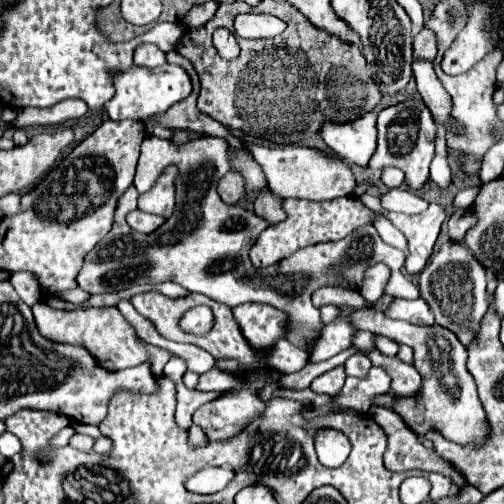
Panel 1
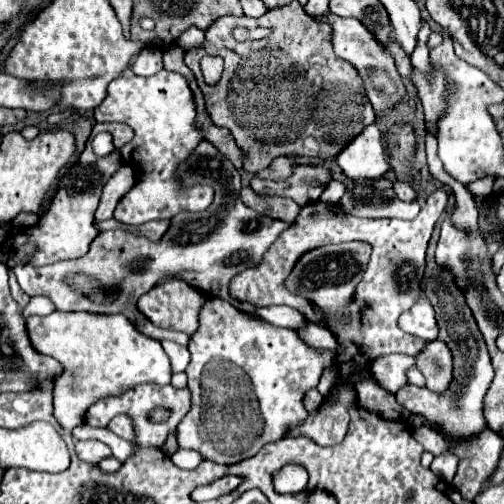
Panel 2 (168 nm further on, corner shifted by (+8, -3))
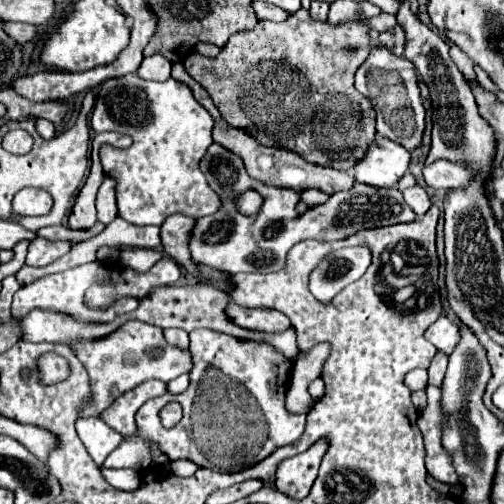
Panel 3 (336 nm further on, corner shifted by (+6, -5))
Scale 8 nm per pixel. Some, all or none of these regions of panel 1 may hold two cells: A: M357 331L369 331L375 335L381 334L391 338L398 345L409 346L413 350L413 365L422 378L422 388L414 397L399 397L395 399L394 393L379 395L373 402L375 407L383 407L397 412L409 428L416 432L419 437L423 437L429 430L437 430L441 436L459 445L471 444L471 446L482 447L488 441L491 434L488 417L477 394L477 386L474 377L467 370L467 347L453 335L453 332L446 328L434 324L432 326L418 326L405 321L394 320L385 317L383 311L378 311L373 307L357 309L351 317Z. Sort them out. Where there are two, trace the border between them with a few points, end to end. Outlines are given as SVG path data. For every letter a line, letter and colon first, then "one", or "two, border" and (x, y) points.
A: one

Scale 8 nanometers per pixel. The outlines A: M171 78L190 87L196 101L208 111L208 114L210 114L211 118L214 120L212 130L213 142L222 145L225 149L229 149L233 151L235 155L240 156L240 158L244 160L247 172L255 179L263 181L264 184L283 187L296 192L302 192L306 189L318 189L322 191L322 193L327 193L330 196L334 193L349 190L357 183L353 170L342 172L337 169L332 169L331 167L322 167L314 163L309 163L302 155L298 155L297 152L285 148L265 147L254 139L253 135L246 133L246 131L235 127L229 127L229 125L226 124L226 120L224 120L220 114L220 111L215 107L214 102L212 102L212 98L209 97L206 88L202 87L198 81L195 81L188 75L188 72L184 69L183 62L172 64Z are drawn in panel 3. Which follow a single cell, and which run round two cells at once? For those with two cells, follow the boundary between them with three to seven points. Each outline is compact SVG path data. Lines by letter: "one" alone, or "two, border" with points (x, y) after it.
A: one

